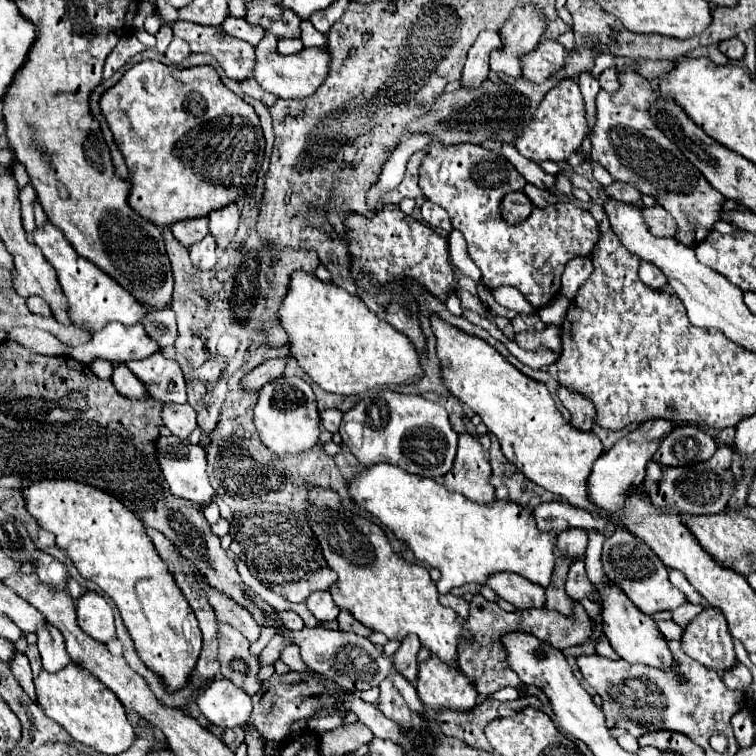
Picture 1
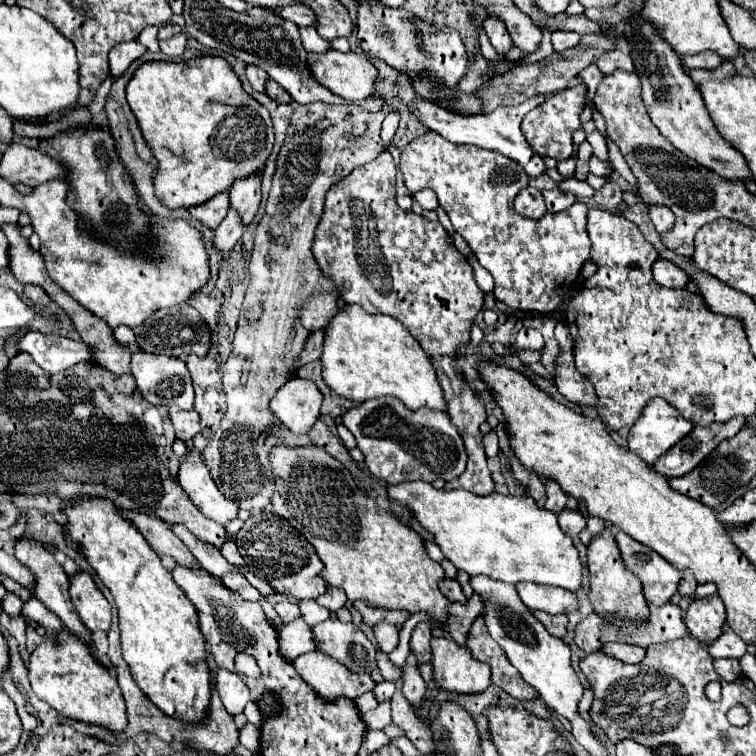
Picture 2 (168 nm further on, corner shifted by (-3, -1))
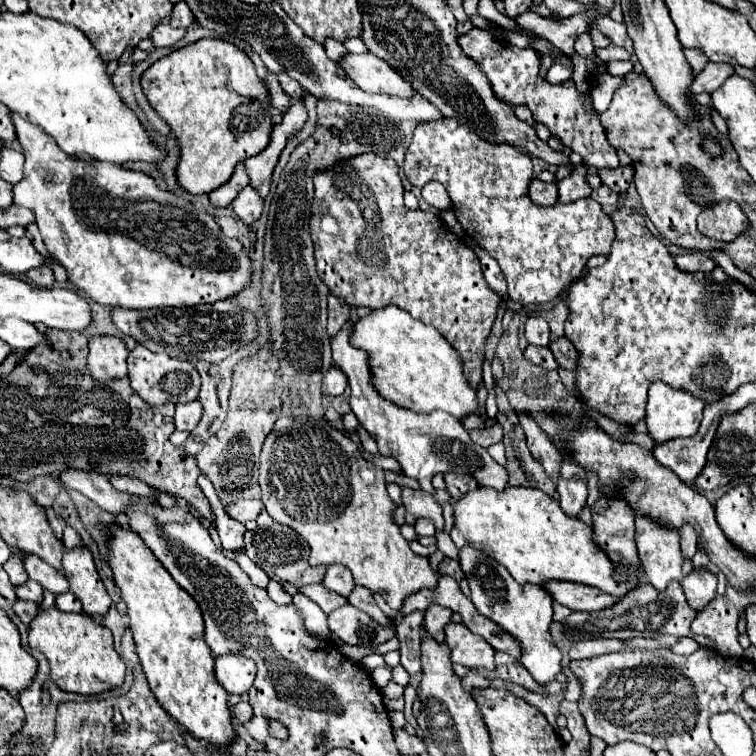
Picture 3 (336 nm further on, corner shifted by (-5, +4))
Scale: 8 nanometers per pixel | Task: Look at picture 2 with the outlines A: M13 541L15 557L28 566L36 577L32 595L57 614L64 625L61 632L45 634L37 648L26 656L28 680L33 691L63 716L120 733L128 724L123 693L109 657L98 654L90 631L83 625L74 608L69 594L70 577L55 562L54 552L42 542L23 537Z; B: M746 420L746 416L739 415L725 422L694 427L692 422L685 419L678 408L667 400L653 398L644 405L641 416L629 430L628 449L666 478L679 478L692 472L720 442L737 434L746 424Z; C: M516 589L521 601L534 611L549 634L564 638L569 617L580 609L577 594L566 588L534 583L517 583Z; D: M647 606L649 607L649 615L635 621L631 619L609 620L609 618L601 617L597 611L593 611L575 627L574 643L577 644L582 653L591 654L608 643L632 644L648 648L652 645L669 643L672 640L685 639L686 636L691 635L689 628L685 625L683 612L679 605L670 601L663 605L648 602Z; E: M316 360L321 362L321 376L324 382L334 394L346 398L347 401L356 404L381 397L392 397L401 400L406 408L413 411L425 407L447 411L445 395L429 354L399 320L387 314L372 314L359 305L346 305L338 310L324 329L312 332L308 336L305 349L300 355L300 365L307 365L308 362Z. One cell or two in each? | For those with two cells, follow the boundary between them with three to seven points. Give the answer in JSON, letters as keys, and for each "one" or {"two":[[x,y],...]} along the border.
{"A":{"two":[[64,627],[83,639],[89,645],[91,653],[113,672]]},"B":{"two":[[693,426],[690,432],[662,453],[651,464]]},"C":{"two":[[534,611],[542,610],[551,614],[563,613],[569,616]]},"D":"one","E":{"two":[[324,329],[324,341],[319,356],[320,360]]}}

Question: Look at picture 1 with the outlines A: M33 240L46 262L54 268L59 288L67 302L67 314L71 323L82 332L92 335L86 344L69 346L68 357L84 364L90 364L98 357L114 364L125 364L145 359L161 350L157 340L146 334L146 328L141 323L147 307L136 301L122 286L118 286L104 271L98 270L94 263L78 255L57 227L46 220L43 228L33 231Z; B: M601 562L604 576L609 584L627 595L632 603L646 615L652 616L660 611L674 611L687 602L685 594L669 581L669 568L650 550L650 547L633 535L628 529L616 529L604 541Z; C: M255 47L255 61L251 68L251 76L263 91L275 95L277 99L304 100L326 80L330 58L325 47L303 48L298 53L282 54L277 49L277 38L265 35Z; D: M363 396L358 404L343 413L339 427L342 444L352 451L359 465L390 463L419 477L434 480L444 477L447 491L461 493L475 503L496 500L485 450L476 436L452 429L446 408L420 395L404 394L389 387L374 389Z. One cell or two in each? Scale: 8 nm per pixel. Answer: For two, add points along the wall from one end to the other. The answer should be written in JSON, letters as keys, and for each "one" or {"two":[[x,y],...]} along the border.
{"A":{"two":[[140,322],[133,324],[123,324],[117,321],[108,322],[92,336]]},"B":"one","C":"one","D":{"two":[[459,433],[453,463],[444,476]]}}

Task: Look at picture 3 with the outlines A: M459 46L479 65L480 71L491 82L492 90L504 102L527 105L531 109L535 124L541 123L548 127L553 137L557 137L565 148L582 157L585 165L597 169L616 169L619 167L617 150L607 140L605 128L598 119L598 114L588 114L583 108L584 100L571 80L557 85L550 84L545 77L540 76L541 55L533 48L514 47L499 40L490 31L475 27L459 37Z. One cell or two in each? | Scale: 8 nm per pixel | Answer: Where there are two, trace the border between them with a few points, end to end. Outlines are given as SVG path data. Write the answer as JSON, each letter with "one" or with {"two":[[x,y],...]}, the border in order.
{"A":"one"}

